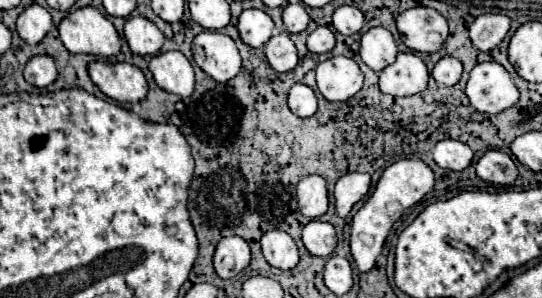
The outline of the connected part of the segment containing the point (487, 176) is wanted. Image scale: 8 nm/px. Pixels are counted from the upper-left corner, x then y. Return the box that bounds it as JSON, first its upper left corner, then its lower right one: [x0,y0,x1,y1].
[476,149,518,185]

